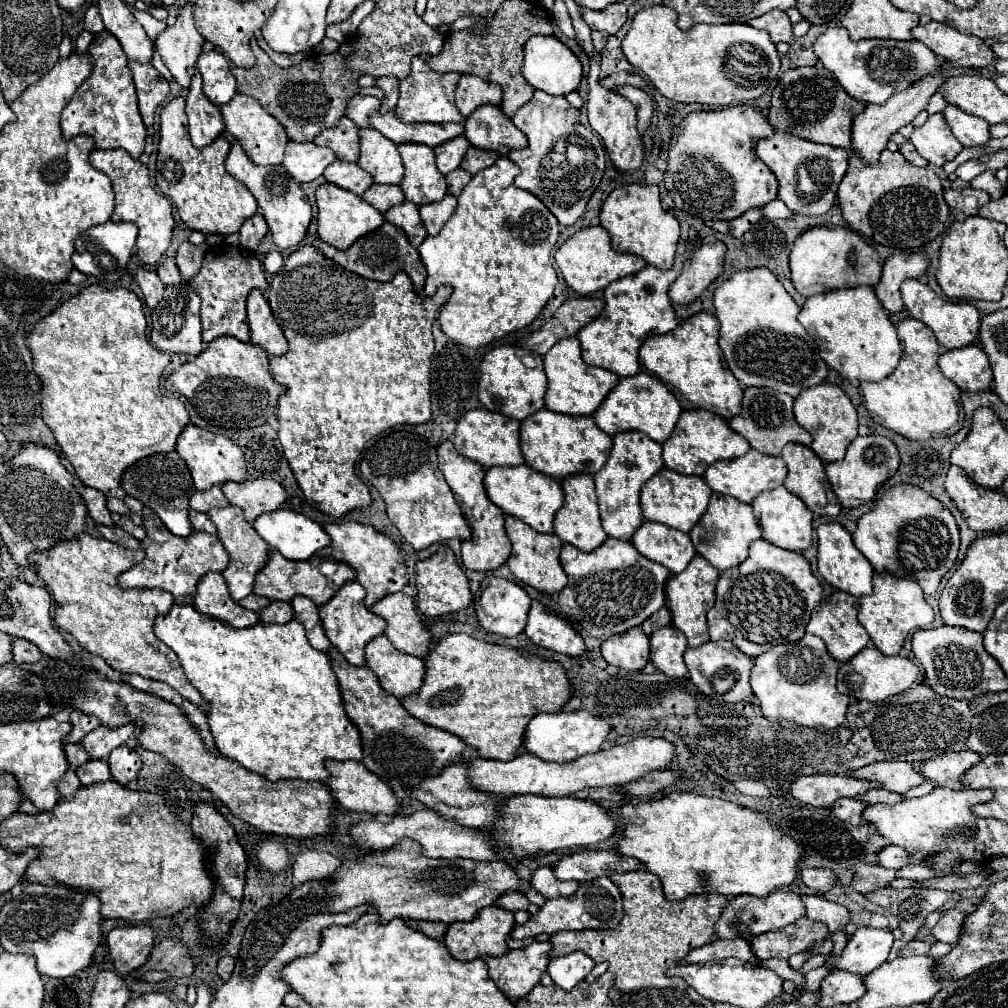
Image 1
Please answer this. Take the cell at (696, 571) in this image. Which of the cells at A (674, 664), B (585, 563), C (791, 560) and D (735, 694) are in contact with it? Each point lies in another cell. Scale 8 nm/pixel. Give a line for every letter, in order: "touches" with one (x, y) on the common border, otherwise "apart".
A: touches (683, 633)
B: touches (664, 589)
C: touches (712, 607)
D: touches (699, 645)

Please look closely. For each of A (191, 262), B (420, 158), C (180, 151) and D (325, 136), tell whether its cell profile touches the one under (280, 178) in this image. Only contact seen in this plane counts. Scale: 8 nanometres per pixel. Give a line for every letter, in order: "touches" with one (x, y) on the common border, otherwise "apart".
A: apart
B: apart
C: touches (239, 179)
D: apart

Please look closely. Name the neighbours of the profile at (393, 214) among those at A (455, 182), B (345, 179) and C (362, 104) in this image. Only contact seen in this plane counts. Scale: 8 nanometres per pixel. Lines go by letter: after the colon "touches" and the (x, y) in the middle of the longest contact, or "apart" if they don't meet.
A: apart
B: apart
C: apart

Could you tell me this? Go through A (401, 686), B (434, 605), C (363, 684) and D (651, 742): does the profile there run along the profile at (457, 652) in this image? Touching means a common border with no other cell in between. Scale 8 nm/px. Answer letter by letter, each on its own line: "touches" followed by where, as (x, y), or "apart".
A: touches (421, 684)
B: apart
C: touches (432, 725)
D: touches (501, 759)

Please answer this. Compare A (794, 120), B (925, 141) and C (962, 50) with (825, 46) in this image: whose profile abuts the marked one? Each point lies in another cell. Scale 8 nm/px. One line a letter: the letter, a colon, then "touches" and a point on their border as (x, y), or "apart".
A: touches (839, 83)
B: apart
C: touches (929, 48)

